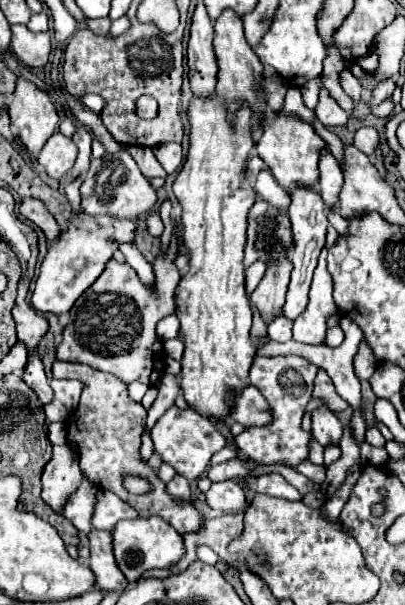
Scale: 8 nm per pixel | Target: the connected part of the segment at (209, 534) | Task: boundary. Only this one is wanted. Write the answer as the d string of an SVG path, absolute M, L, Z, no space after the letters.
M244 513L224 514L221 517L206 520L198 533L187 533L183 535L186 555L173 567L164 569L153 569L147 571L143 577L166 578L173 574L179 574L197 560L197 546L199 543L209 545L221 561L231 563L237 561L233 555L227 553L227 545L241 533L244 527Z

